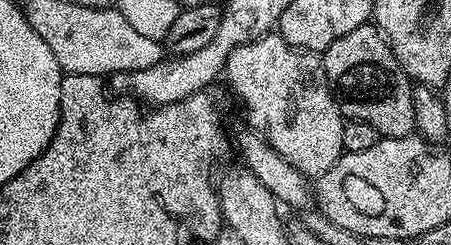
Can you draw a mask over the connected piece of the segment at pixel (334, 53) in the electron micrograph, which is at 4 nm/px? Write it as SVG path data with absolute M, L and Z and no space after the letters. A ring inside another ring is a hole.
M368 23L341 35L321 54L327 76L339 111L344 118L369 123L380 137L409 137L415 133L415 116L411 102L412 82L409 80L387 38L374 24Z

